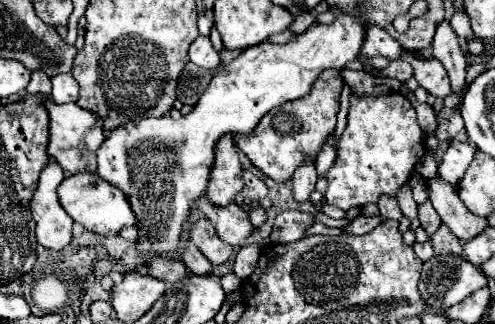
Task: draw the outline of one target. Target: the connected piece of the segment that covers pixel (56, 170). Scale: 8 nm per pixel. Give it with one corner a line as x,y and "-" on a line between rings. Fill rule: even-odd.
50,161
40,173
36,191
30,201
30,211
36,221
38,243
48,249
64,249
72,239
72,217
64,213
56,189
64,179
64,171
56,161

